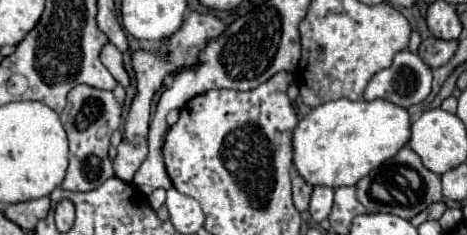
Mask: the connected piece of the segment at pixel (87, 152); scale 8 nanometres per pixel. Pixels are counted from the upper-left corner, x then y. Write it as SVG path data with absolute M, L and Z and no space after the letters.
M75 85L67 95L67 109L61 113L61 123L69 137L69 169L61 187L67 191L91 191L103 185L109 177L115 177L107 155L109 137L121 125L121 105L115 95L105 89Z

